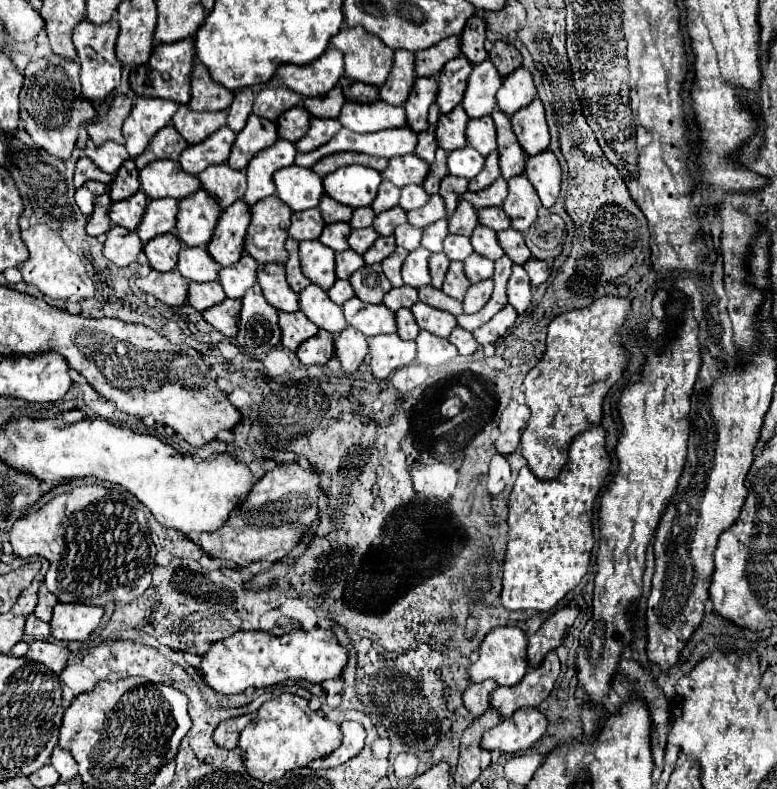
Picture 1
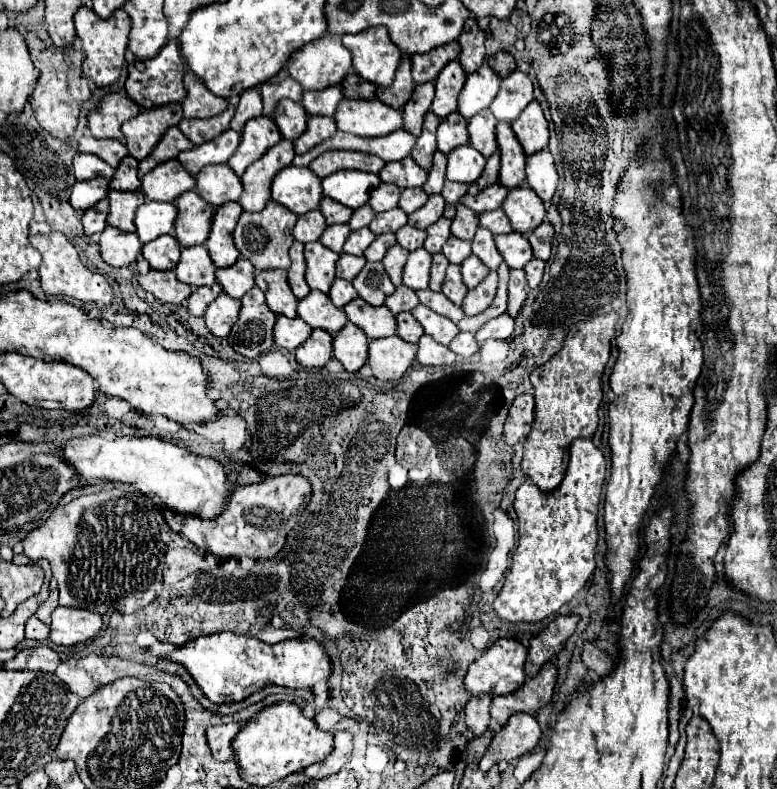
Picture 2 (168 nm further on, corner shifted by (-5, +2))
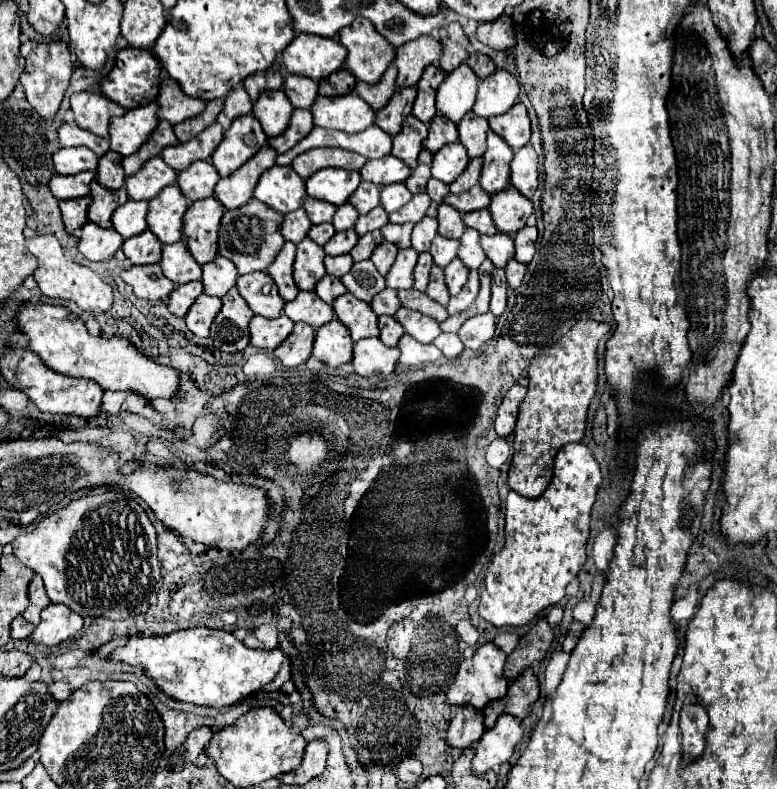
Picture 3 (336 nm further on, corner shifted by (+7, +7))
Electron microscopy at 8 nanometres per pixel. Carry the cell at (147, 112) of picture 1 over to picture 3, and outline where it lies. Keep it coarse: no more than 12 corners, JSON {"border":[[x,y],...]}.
{"border":[[155,102],[109,124],[111,150],[137,152],[157,124]]}

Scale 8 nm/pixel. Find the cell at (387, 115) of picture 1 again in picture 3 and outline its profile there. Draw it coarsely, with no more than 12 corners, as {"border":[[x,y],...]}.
{"border":[[355,92],[317,96],[315,126],[361,132],[375,112]]}

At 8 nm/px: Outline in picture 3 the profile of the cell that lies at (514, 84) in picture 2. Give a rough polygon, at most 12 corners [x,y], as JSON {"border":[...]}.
{"border":[[507,70],[479,82],[473,112],[491,118],[507,112],[519,82]]}

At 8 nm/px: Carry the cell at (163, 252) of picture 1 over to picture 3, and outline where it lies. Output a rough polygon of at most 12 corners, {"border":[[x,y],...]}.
{"border":[[149,230],[125,240],[131,264],[155,264],[161,242]]}

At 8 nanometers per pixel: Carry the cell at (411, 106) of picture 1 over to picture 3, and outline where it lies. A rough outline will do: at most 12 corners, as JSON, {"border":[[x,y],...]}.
{"border":[[415,88],[395,90],[377,112],[375,124],[391,136],[399,134],[411,114]]}

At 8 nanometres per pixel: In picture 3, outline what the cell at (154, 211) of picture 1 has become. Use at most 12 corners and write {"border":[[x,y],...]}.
{"border":[[127,200],[111,216],[123,238],[147,230],[147,202]]}

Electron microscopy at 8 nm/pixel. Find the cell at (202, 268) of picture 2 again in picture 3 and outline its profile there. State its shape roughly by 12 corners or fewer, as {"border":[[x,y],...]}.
{"border":[[185,242],[163,246],[159,266],[177,286],[201,280]]}

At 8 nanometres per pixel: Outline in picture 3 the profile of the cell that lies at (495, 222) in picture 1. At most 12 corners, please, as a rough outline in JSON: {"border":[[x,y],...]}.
{"border":[[475,210],[463,216],[465,226],[479,234],[493,236],[497,228],[489,210]]}

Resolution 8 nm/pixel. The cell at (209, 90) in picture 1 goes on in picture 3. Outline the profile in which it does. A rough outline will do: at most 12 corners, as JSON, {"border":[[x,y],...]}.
{"border":[[159,80],[157,118],[173,126],[201,114],[203,100]]}

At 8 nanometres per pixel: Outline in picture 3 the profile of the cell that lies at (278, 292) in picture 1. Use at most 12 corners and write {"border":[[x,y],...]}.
{"border":[[267,272],[237,278],[249,308],[277,318],[285,306]]}

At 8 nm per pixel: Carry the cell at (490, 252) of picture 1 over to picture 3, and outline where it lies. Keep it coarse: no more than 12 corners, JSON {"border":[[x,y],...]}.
{"border":[[465,228],[459,260],[477,270],[485,260],[479,232]]}

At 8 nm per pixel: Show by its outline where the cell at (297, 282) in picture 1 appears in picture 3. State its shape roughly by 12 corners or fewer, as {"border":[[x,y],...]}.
{"border":[[285,242],[269,276],[283,300],[299,292],[293,280],[295,244]]}

